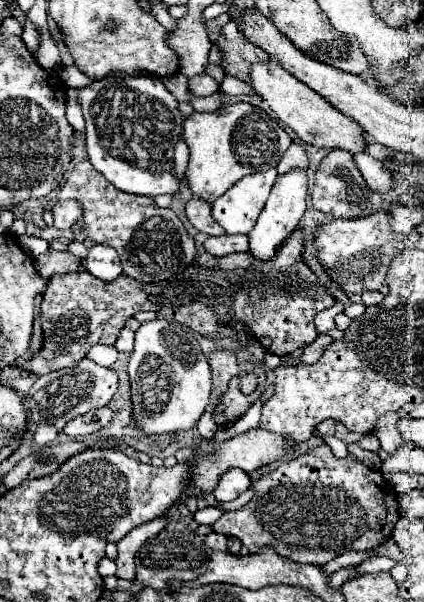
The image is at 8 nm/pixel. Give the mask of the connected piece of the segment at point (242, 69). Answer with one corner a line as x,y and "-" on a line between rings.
231,18
227,26
223,26
219,38
217,38
217,46
221,50
221,58
225,64
221,64
221,68
225,70
225,74
235,76
243,82
249,82
249,66
253,62
267,62
269,54
265,50
261,50
257,44
249,42
249,38
245,38
245,34
239,30
239,20

